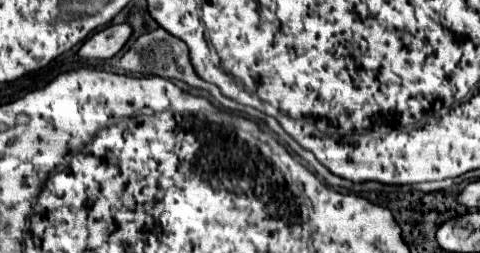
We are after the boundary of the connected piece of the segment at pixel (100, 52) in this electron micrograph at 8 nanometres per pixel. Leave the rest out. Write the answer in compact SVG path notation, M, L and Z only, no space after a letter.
M113 24L99 32L95 32L85 44L79 48L77 56L83 60L109 60L113 58L129 40L131 26L129 24Z

